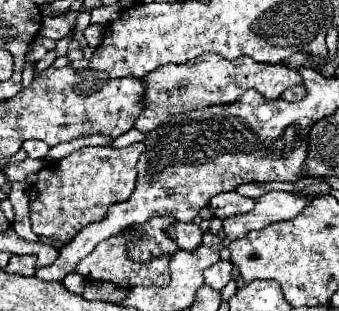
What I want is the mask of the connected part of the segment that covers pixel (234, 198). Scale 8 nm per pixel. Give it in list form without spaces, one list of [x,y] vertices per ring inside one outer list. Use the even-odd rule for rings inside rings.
[[[233,191],[215,195],[215,197],[209,201],[209,205],[207,205],[207,209],[209,209],[215,217],[219,217],[219,219],[227,219],[227,217],[231,217],[231,215],[243,215],[243,213],[251,211],[253,207],[255,207],[255,199],[237,195],[237,193],[233,193]]]

